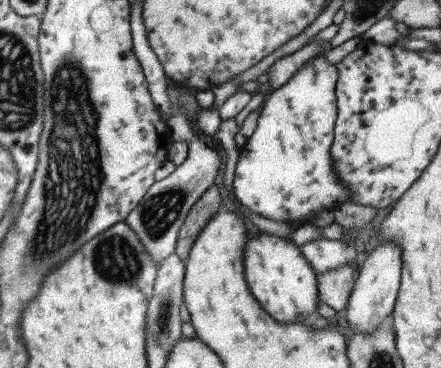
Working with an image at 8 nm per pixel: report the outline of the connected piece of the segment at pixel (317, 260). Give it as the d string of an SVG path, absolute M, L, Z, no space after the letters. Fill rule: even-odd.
M322 238L301 244L298 249L316 274L339 265L349 265L356 255L353 242Z

